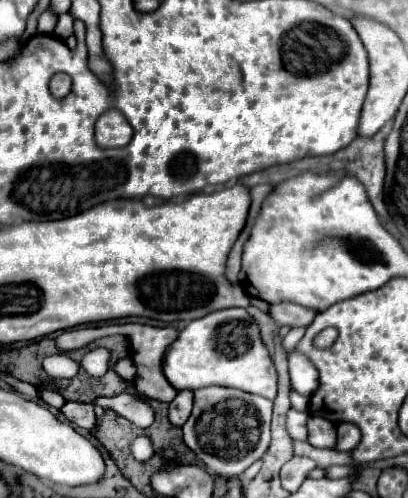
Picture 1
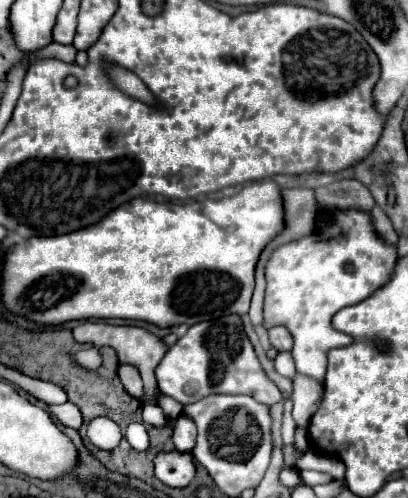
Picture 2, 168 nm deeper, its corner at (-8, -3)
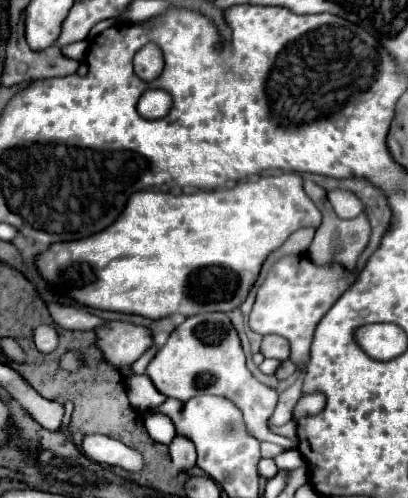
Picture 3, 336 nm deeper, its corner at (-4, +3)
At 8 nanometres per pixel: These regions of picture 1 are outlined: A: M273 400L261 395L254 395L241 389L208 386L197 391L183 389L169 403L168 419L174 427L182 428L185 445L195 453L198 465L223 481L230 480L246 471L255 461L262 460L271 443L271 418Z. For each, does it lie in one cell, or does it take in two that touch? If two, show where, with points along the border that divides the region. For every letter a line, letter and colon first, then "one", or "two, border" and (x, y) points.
A: two, border (193, 392), (191, 411), (182, 427)

